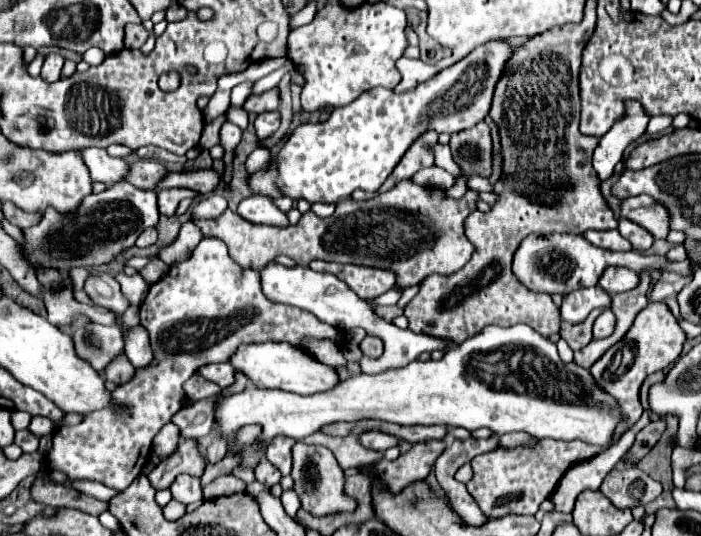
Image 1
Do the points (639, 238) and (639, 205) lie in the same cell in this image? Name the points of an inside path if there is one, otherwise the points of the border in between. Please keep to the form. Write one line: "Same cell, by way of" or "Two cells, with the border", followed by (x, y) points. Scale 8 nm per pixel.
Two cells, with the border (620, 219), (628, 219), (638, 224), (638, 226), (642, 226), (655, 239)

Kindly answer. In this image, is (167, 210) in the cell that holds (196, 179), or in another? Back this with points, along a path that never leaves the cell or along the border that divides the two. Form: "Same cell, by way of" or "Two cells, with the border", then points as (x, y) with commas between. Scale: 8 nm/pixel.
Two cells, with the border (157, 191), (160, 191), (161, 189), (175, 187), (189, 188), (193, 191), (197, 191), (200, 197)

